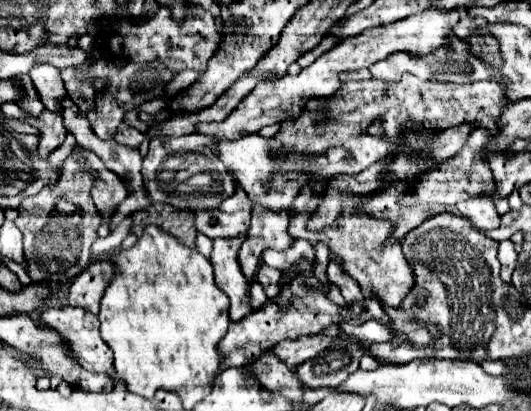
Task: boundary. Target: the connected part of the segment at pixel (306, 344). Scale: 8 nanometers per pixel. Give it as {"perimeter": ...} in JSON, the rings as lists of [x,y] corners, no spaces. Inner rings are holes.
{"perimeter":[[[308,334],[304,338],[298,338],[296,342],[280,342],[274,348],[274,354],[282,362],[286,362],[290,370],[294,370],[300,362],[328,350],[328,346],[330,346],[330,338],[326,334]]]}

